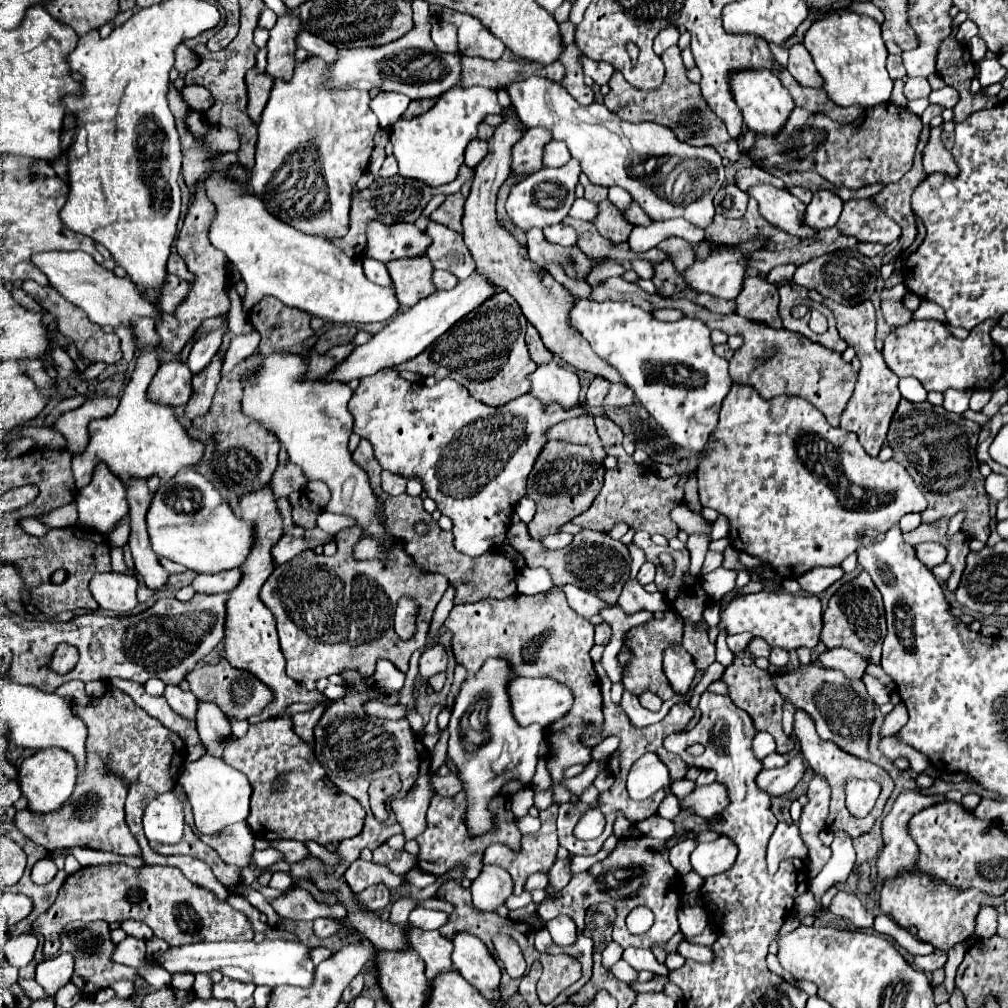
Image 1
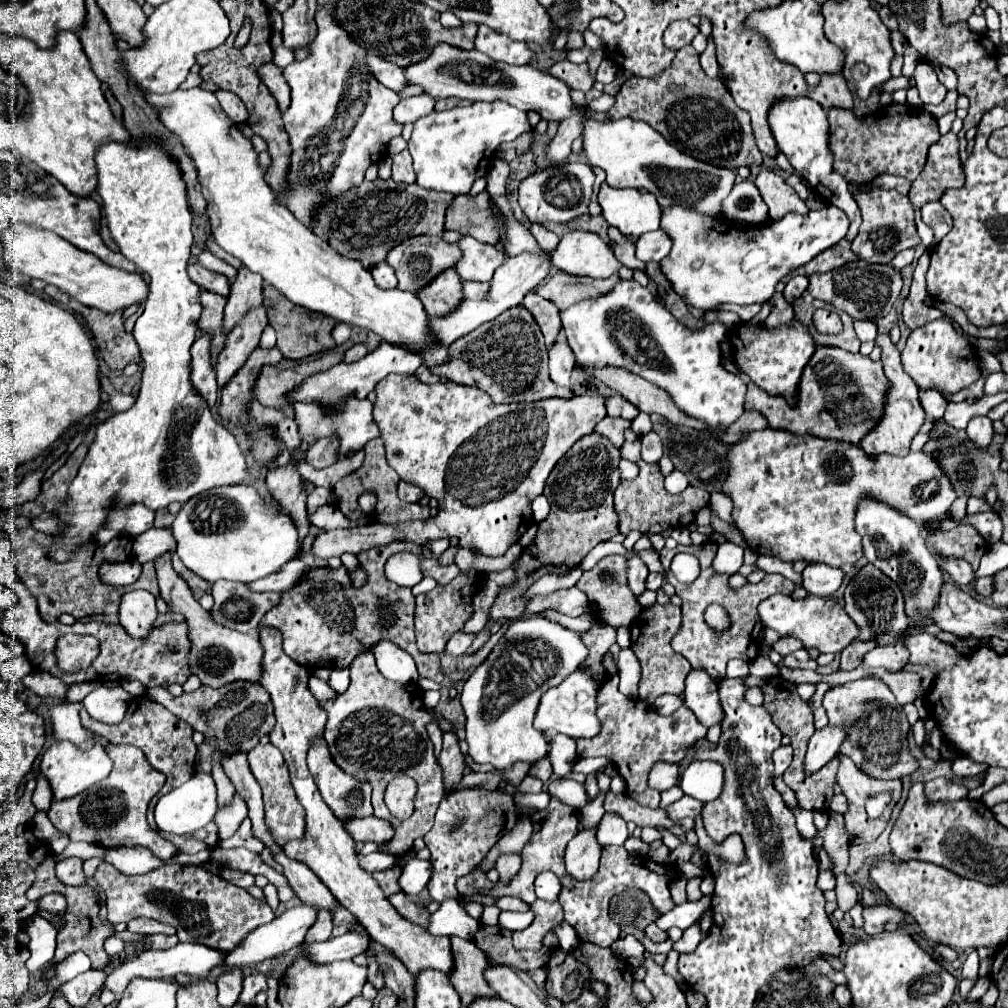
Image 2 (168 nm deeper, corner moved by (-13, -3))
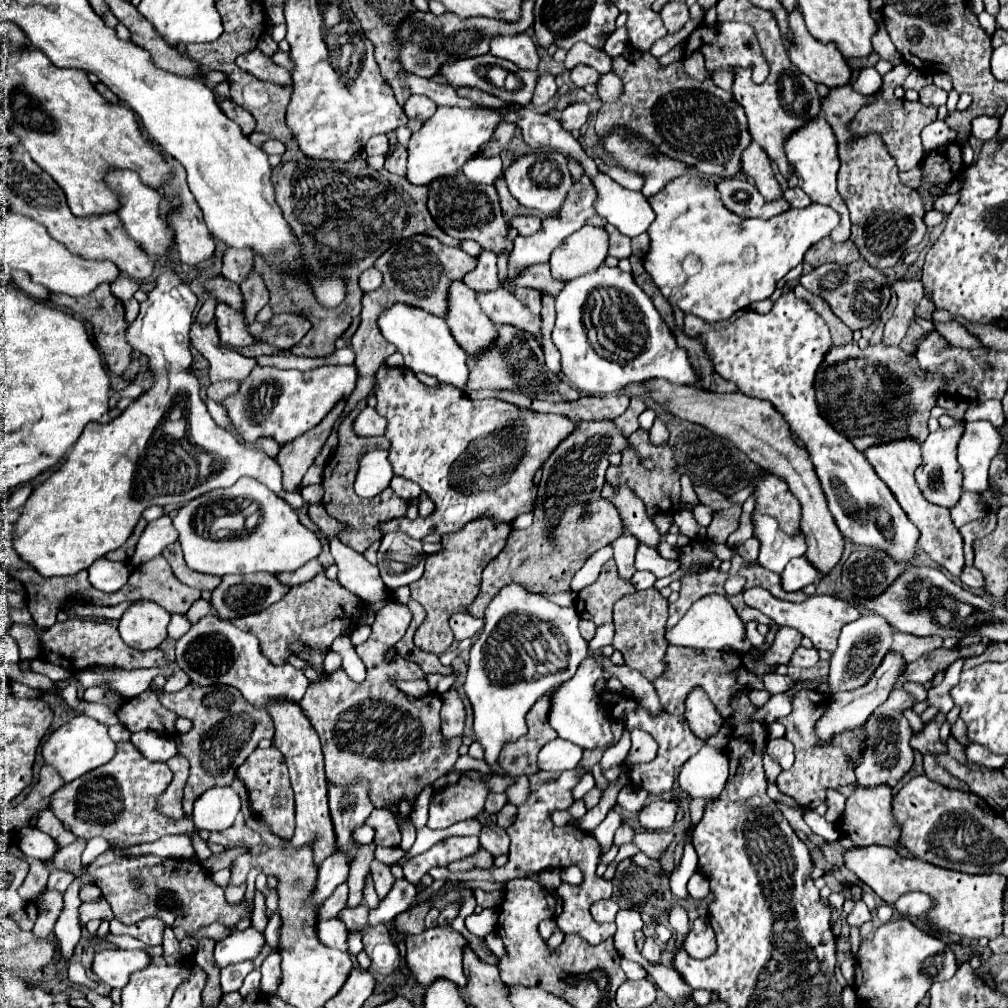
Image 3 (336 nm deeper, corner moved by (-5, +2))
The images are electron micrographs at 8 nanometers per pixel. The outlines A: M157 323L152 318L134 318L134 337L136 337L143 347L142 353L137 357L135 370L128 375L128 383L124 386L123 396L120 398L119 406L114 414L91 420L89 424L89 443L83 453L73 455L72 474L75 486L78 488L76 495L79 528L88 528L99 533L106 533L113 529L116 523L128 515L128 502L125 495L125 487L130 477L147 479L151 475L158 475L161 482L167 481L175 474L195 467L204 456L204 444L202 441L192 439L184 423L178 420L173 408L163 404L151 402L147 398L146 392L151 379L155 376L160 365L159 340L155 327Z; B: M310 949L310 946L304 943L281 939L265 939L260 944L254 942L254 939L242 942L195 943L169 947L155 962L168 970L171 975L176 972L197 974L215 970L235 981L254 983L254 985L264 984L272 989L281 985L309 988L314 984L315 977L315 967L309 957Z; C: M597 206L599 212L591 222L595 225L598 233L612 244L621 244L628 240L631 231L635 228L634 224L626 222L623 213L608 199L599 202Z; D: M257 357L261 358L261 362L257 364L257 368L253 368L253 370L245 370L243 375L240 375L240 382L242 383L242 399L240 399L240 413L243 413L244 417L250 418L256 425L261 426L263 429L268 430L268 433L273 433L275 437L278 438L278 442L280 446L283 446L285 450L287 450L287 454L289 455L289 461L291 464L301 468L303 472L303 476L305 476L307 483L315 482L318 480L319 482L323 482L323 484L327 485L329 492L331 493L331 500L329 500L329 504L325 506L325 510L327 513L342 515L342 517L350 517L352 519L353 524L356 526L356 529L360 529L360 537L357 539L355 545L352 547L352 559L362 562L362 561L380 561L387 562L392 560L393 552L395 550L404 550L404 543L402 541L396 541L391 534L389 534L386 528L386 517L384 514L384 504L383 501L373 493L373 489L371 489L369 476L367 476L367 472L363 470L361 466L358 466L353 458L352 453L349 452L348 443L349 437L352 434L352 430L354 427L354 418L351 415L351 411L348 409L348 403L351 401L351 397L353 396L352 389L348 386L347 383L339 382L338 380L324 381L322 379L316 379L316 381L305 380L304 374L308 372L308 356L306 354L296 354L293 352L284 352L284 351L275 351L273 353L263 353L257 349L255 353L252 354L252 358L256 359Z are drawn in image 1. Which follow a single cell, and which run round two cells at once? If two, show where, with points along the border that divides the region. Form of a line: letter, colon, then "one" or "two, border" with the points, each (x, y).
A: two, border (125, 483), (103, 461), (98, 461), (94, 465), (88, 482), (78, 490)
B: one
C: one
D: one

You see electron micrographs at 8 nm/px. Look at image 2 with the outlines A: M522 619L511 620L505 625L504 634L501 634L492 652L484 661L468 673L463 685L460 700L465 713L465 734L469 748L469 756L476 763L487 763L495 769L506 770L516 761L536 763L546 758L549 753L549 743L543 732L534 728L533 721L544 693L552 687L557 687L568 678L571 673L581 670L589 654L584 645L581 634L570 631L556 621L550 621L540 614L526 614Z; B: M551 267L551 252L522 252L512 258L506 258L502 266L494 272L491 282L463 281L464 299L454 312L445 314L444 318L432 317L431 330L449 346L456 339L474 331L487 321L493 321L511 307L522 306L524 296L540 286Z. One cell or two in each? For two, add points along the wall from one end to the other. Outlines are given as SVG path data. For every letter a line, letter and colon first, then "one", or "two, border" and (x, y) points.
A: one
B: two, border (491, 282), (488, 293), (484, 298), (464, 298)

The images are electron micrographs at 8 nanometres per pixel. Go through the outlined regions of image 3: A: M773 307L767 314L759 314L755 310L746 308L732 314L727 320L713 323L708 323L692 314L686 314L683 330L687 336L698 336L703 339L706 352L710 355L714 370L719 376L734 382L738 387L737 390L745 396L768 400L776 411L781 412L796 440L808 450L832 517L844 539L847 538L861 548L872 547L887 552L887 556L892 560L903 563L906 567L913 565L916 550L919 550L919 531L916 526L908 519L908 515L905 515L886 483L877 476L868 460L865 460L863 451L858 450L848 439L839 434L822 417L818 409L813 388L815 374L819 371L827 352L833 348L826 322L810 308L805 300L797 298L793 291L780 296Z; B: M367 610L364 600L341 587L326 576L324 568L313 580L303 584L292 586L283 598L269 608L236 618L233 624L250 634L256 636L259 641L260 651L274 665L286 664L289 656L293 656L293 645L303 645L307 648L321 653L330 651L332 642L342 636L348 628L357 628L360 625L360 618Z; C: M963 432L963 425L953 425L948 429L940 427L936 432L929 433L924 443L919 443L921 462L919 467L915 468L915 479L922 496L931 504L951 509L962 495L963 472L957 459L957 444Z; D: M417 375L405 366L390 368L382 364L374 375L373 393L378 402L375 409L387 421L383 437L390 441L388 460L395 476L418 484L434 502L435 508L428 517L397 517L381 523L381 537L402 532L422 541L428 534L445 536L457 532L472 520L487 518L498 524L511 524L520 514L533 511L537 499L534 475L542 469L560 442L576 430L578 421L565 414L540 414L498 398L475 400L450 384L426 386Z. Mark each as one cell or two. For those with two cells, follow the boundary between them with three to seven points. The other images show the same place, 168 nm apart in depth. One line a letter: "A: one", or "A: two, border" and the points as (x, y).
A: one
B: one
C: one
D: one

